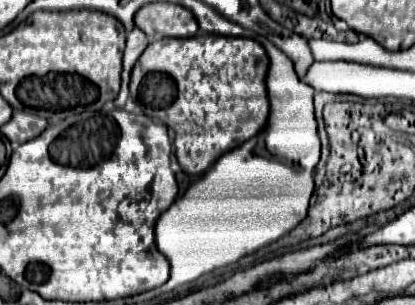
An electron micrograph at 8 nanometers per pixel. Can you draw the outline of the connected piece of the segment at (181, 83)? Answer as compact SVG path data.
M198 32L190 38L162 38L148 44L132 68L130 98L138 110L174 130L174 154L188 176L204 174L224 152L250 140L264 124L270 112L266 94L268 56L252 38L218 36Z

